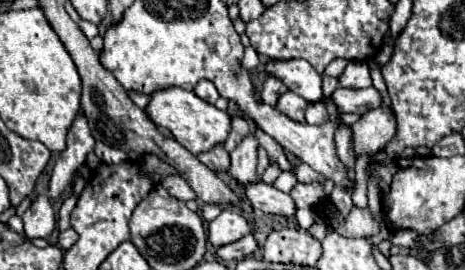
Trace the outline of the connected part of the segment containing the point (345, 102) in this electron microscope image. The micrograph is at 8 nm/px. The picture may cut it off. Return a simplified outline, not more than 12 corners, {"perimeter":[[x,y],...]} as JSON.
{"perimeter":[[336,89],[334,103],[344,113],[364,115],[382,107],[378,91]]}

